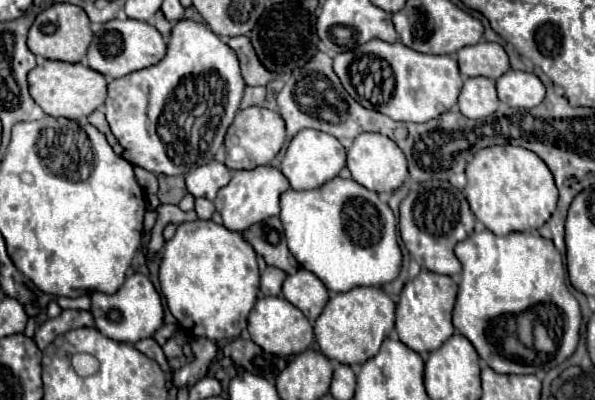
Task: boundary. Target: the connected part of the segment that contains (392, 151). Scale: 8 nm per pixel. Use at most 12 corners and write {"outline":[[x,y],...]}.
{"outline":[[360,133],[348,149],[354,181],[392,193],[408,177],[390,137]]}

